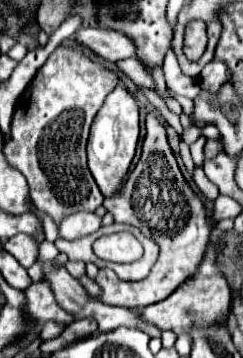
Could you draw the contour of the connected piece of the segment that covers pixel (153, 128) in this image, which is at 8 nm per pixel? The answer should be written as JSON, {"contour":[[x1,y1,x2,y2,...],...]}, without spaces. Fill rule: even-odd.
{"contour":[[147,111,145,127,147,135,143,141,143,153,133,173,119,193,103,201,103,207,113,215,117,223,131,223,139,225,141,231,149,231,149,237,155,239,161,253,151,269,151,275,141,281,121,281,111,269,99,269,99,275,95,277,95,283,101,289,97,301,127,309,141,309,169,297,201,263,215,225,211,211,179,171,179,165,167,141,165,125,155,111]]}

